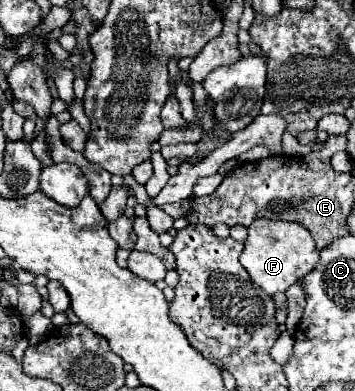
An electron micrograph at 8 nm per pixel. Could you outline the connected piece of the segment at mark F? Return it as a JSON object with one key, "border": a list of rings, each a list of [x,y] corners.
{"border":[[[256,219],[248,227],[248,239],[240,255],[240,263],[248,271],[250,279],[270,295],[284,293],[302,275],[310,273],[316,261],[318,261],[318,251],[306,227],[302,227],[300,223],[270,221],[270,219]]]}

